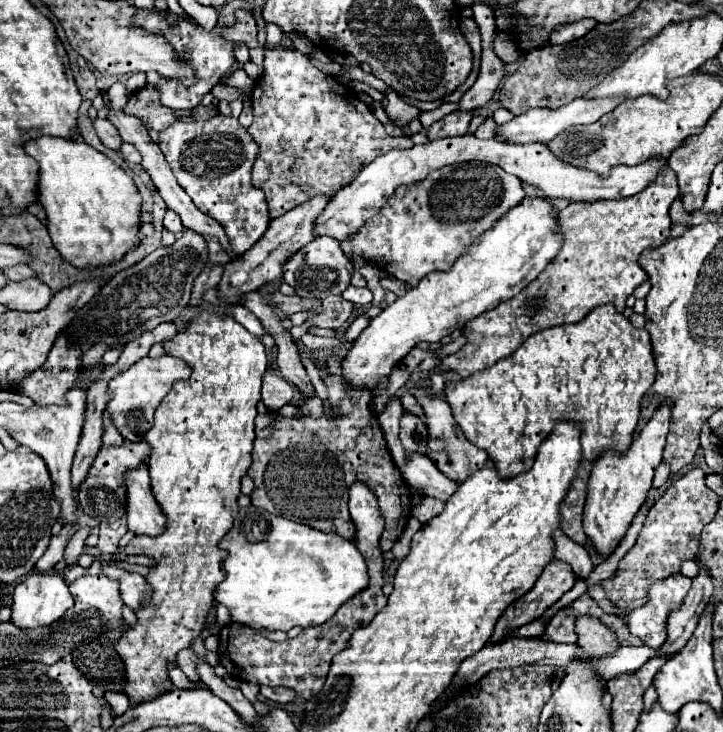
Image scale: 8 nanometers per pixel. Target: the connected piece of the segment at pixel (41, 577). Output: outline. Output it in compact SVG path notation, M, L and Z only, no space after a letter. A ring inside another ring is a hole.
M28 574L16 588L14 588L14 604L12 604L12 624L22 630L34 630L42 626L52 626L58 622L66 610L74 606L72 594L68 592L68 584L58 574Z

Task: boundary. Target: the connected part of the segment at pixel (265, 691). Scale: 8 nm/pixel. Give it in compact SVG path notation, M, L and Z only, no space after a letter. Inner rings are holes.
M260 686L260 694L276 704L286 704L286 702L292 702L296 692L290 690L290 688L270 688L270 686Z

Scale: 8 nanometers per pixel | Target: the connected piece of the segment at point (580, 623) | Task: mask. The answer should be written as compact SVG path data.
M592 616L576 618L576 634L578 634L578 646L586 652L586 656L606 656L618 646L616 634Z

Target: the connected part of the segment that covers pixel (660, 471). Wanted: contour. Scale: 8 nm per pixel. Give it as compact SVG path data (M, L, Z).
M662 460L660 466L656 468L656 474L654 474L654 482L652 482L652 486L654 486L654 488L660 488L660 486L668 480L668 476L670 476L670 466L666 466L666 462Z

